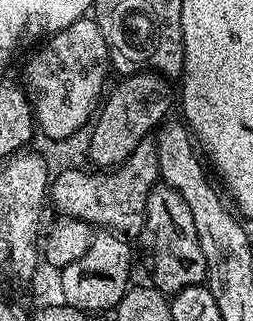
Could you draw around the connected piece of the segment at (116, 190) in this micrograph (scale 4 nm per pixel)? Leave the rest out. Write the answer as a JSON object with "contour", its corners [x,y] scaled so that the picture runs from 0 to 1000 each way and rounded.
{"contour":[[[609,433],[561,436],[542,455],[542,467],[526,467],[526,480],[510,480],[510,492],[466,523],[356,533],[324,536],[312,523],[265,523],[221,561],[213,551],[198,564],[194,623],[206,639],[217,632],[221,654],[237,660],[229,670],[289,685],[332,685],[340,698],[482,729],[502,741],[545,738],[581,676],[581,620],[597,589],[617,583],[621,564],[632,558],[628,492]]]}

